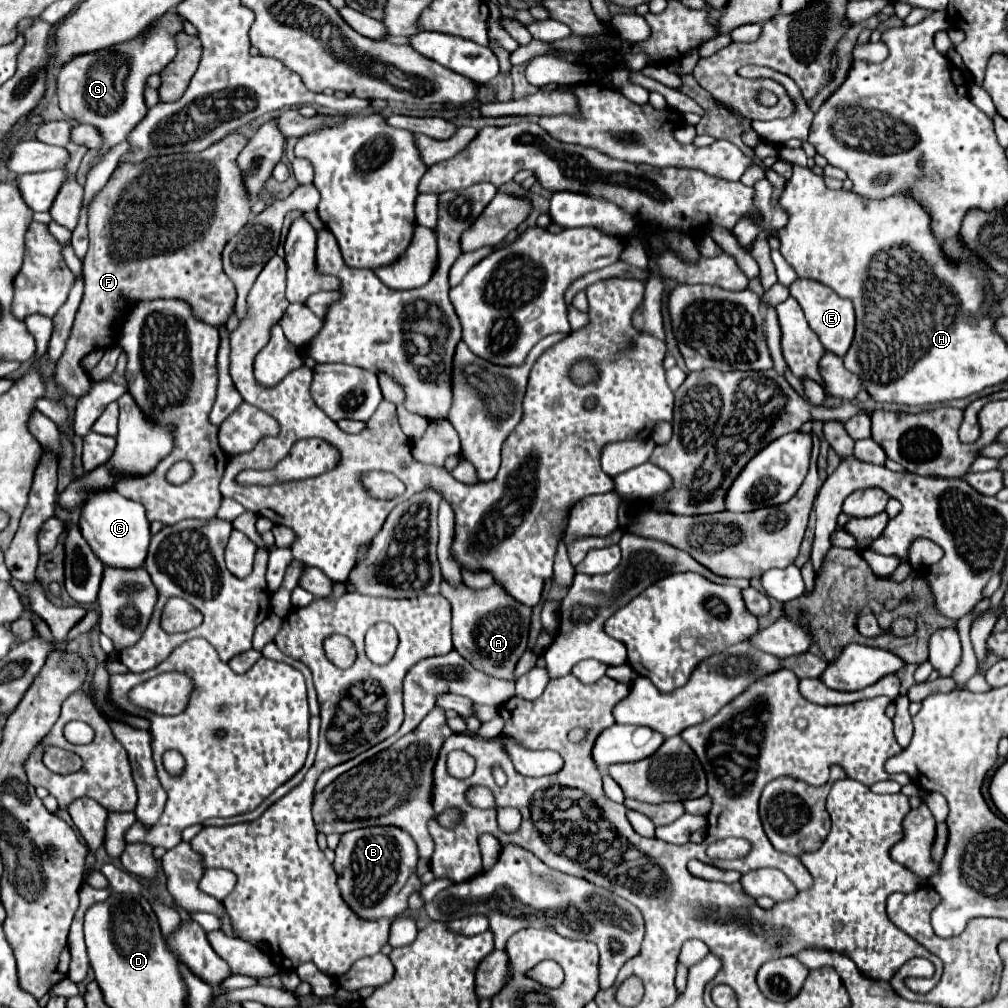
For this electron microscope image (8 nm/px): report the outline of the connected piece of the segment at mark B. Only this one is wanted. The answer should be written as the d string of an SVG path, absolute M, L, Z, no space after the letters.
M372 825L340 835L334 869L344 901L366 919L394 919L408 909L408 897L422 887L416 877L418 849L412 837L394 825Z

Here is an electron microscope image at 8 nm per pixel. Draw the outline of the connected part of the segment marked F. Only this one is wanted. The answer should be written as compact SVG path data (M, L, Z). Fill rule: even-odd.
M234 131L200 153L172 153L148 157L142 163L120 163L104 189L88 203L90 249L88 259L84 257L84 297L80 311L76 313L72 339L68 339L68 347L60 357L60 363L56 363L56 381L66 395L82 397L90 391L92 381L82 367L82 359L92 351L104 351L118 345L122 317L130 313L134 303L180 299L190 303L192 315L198 321L216 329L226 325L228 317L234 313L236 289L222 269L222 251L248 223L252 205L252 199L248 199L248 193L240 183L240 169L236 167L236 157L246 143L248 139L240 131Z

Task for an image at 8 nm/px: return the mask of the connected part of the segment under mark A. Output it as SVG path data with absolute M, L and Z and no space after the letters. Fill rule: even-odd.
M442 579L440 593L452 603L454 649L478 671L490 673L496 679L514 681L514 667L528 645L532 607L518 603L496 581L488 589L476 591L464 583L450 585L446 579Z

